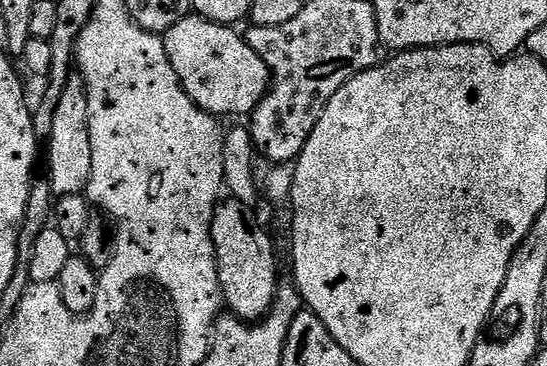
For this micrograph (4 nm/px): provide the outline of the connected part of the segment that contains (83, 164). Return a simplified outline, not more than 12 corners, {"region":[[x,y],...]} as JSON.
{"region":[[68,79],[51,115],[52,196],[81,195],[93,173],[89,101]]}

